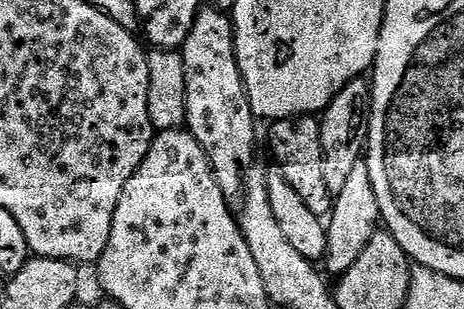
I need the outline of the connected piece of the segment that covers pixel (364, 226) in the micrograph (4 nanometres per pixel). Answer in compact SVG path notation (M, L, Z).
M360 160L356 163L356 167L352 167L352 175L348 175L344 188L336 194L334 210L330 212L328 218L326 225L328 247L324 258L324 269L326 265L327 274L347 273L352 267L352 263L356 263L356 259L360 259L360 255L364 255L364 247L368 247L372 235L379 232L381 216L380 203L376 197L369 167L365 160Z

